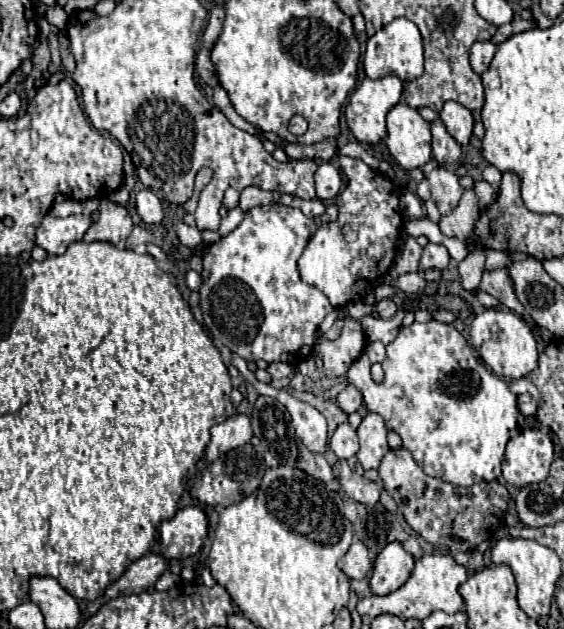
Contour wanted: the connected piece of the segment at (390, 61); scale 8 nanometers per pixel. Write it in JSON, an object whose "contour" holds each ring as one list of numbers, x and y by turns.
{"contour":[[394,19,374,33,364,51,364,71,368,77,382,77,388,73,398,75,402,81,412,81,424,73,424,45,418,27,410,19]]}

